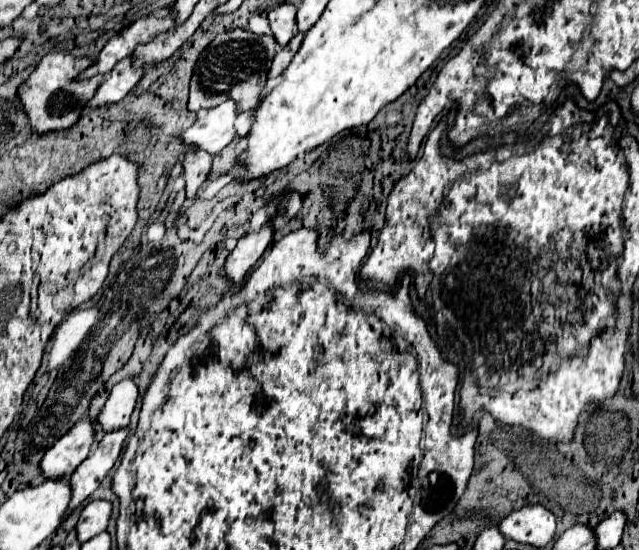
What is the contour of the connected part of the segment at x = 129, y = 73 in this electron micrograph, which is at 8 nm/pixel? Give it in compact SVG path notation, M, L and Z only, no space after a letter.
M131 55L125 57L123 61L119 61L111 73L105 75L101 87L97 89L95 97L91 99L89 107L99 107L105 103L117 103L121 101L129 91L133 91L133 87L139 83L139 79L143 77L143 69L133 67L133 59Z

